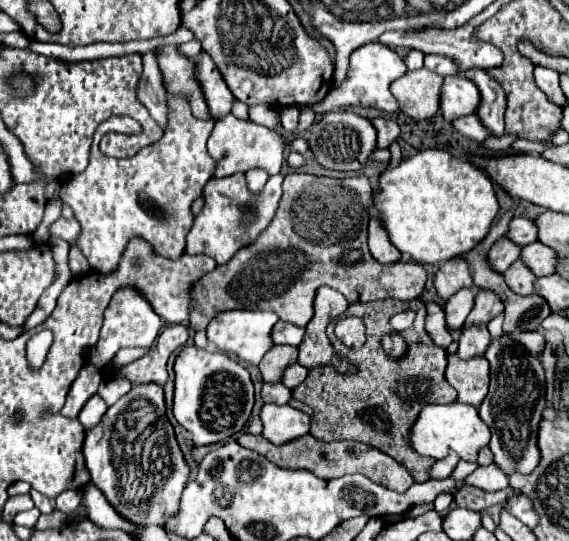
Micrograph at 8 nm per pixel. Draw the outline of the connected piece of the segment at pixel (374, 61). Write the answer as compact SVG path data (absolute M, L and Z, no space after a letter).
M367 43L367 45L361 45L359 49L355 49L351 53L351 67L349 67L349 73L347 73L347 81L329 91L329 95L323 99L323 101L299 105L297 108L299 111L305 109L315 109L315 113L327 113L327 111L337 111L337 109L345 109L349 105L359 105L359 107L375 107L375 109L381 109L385 113L399 113L399 103L397 99L391 95L389 87L395 79L403 77L407 73L407 67L405 67L405 61L403 57L399 57L391 47L387 45L381 45L381 43Z

